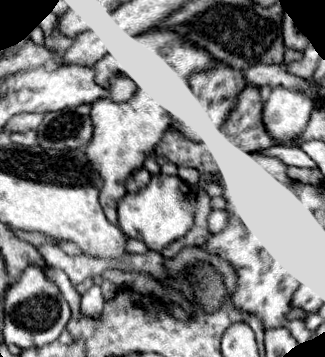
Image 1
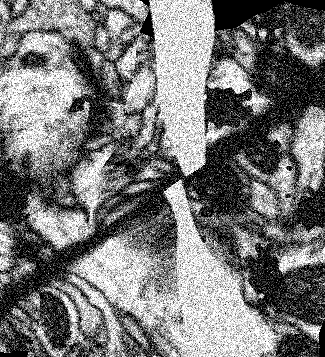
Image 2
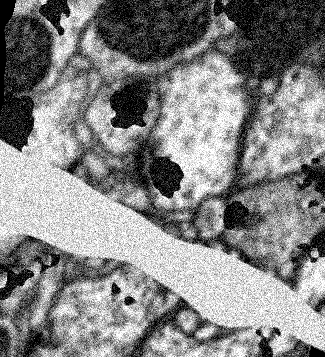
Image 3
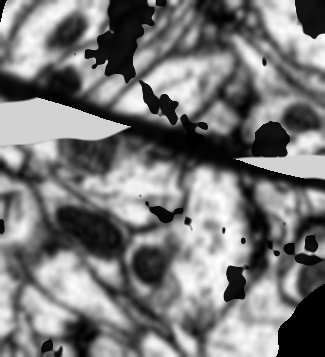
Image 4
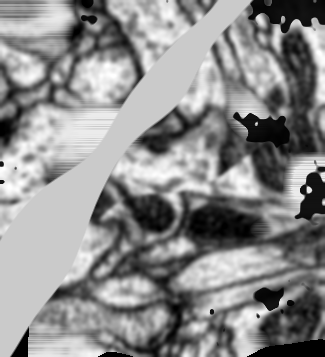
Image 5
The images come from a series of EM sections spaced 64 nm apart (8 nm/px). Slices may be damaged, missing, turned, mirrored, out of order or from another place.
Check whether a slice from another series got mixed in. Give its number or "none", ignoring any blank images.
3

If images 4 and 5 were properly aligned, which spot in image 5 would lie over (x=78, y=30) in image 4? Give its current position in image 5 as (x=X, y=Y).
(x=290, y=50)

